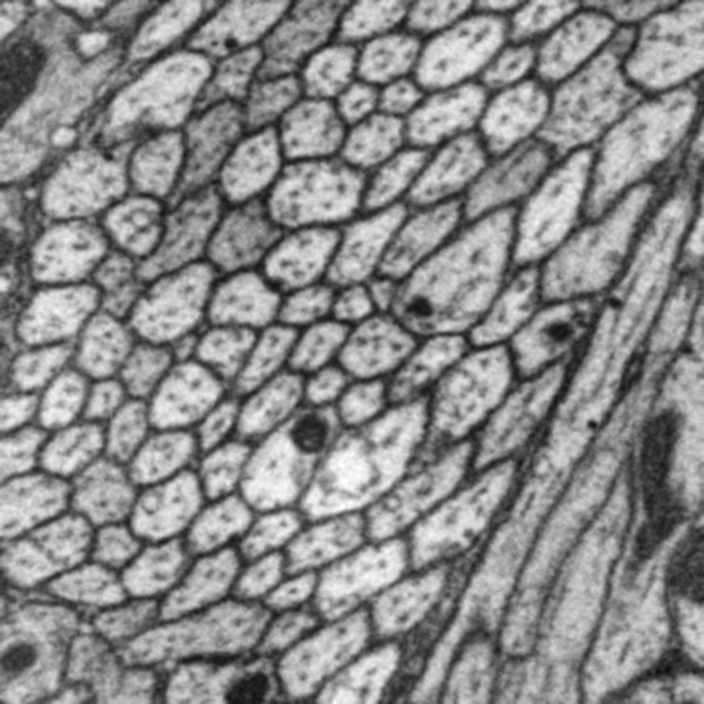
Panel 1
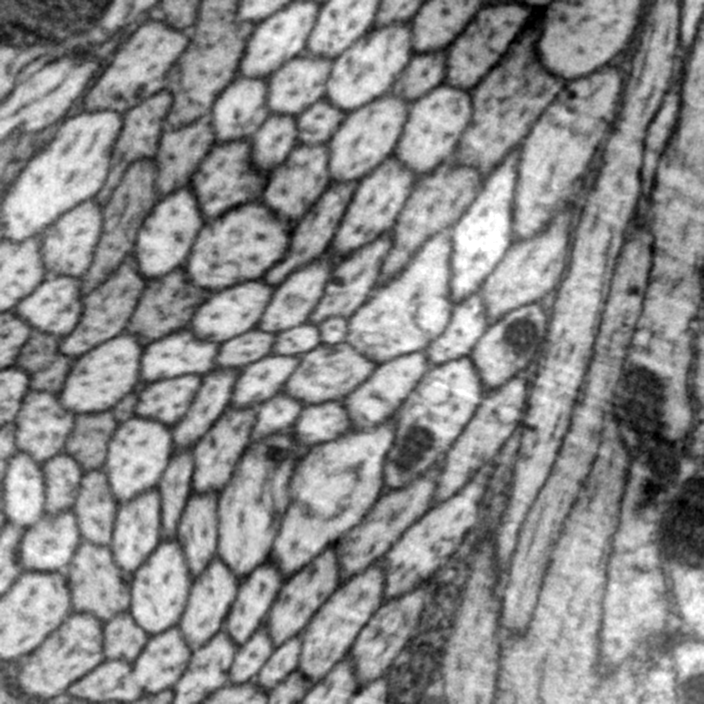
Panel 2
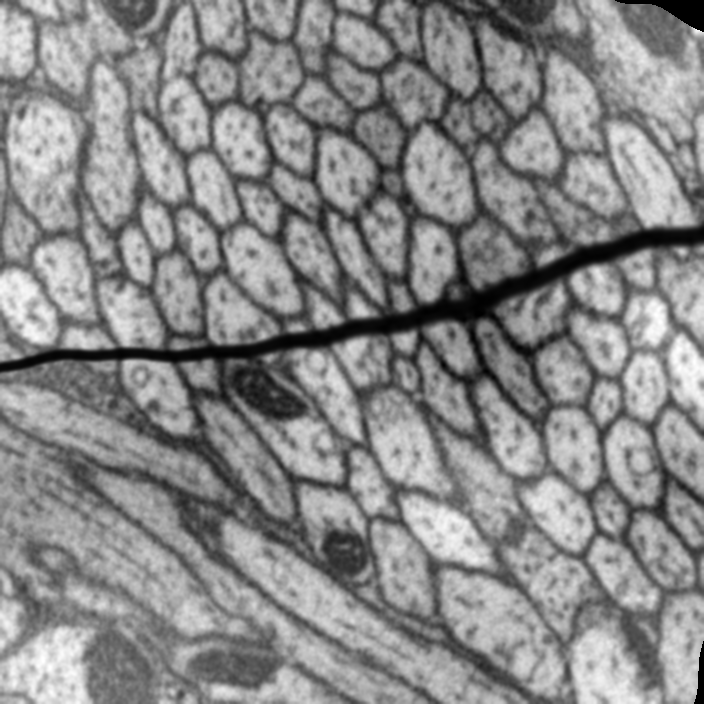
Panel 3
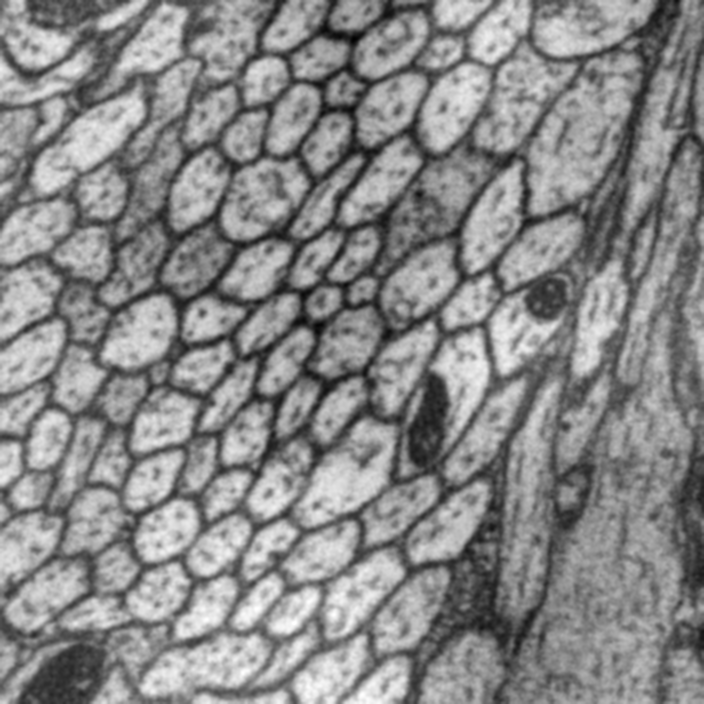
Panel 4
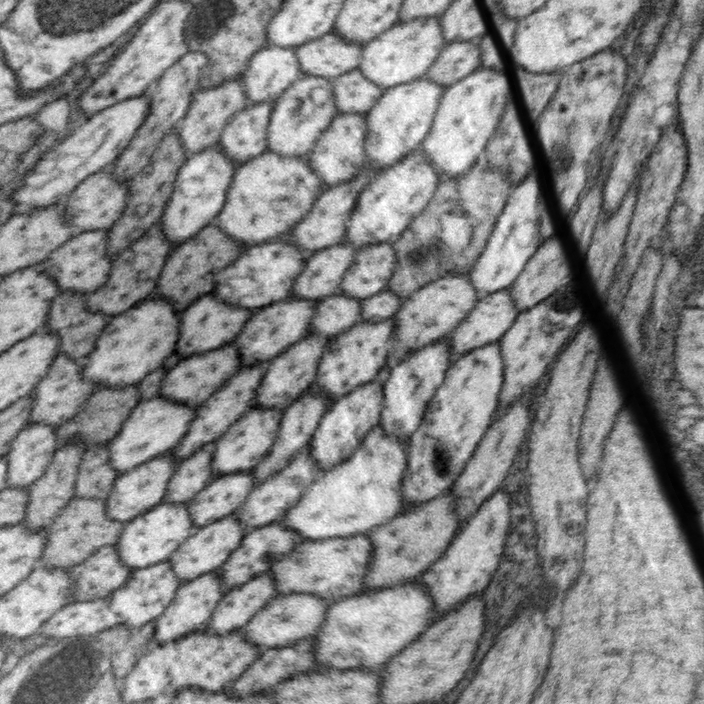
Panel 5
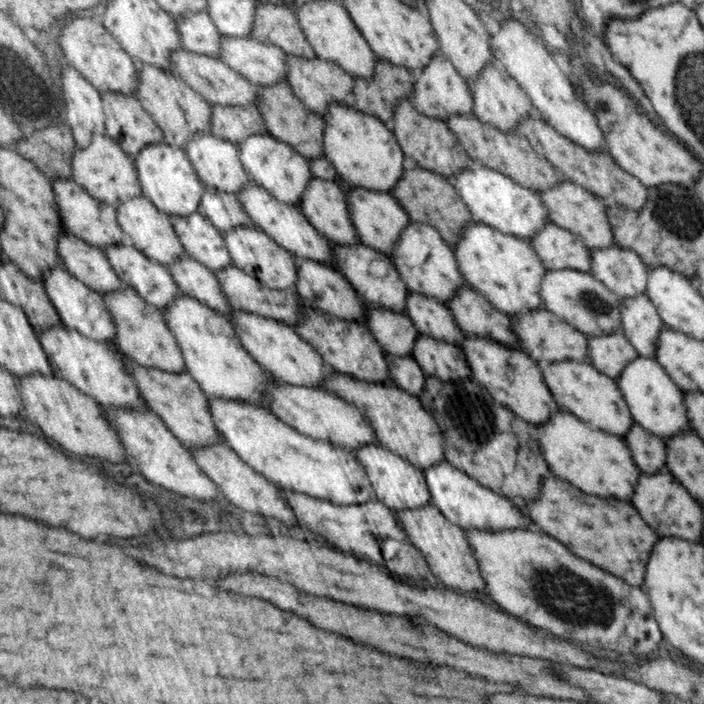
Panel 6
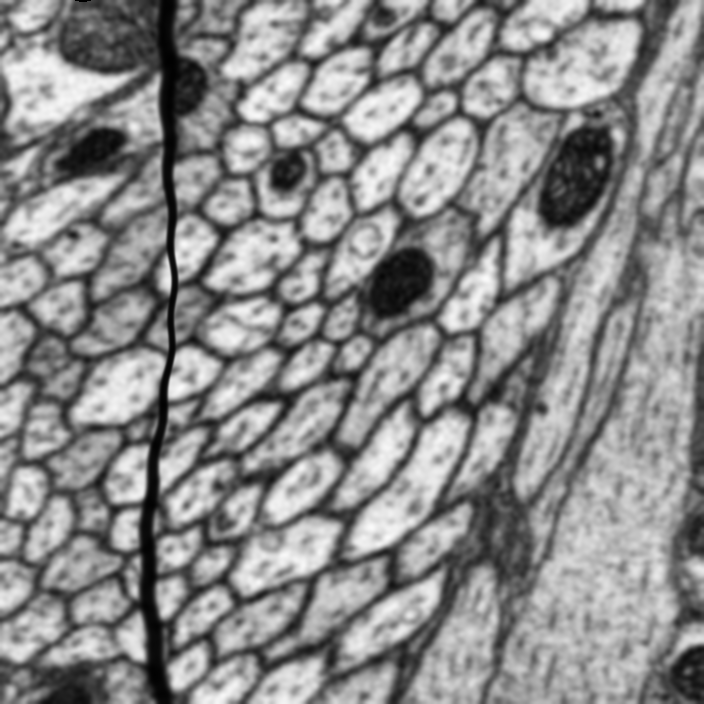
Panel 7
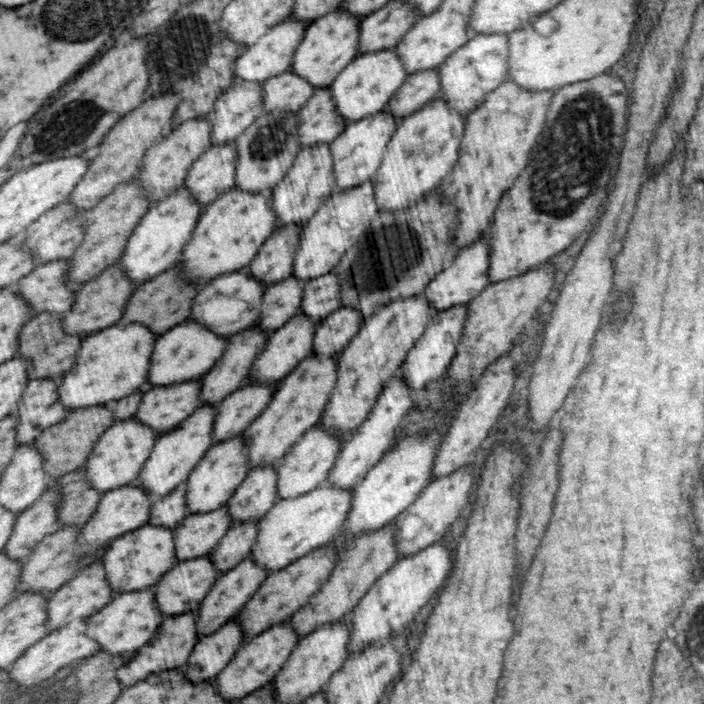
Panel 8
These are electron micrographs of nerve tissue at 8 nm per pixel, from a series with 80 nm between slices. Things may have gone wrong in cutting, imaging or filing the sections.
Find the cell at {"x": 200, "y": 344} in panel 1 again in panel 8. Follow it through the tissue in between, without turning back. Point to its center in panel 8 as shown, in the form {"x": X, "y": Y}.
{"x": 162, "y": 409}

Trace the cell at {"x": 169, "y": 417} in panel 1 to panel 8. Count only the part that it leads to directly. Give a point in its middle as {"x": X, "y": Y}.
{"x": 117, "y": 460}

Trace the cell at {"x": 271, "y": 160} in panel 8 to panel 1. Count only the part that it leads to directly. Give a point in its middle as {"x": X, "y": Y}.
{"x": 360, "y": 100}

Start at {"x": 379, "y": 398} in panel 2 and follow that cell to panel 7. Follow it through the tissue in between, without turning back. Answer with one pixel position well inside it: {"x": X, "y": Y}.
{"x": 389, "y": 446}

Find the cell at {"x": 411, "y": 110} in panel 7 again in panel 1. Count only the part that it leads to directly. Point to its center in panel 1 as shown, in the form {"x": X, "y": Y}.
{"x": 461, "y": 53}

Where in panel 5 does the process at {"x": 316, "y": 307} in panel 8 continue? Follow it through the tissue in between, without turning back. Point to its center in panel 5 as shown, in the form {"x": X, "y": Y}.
{"x": 370, "y": 276}

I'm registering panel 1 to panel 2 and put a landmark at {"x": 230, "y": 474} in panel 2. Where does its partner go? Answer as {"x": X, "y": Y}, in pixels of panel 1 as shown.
{"x": 262, "y": 444}

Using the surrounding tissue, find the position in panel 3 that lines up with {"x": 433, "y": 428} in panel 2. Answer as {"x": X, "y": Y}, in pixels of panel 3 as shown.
{"x": 287, "y": 427}

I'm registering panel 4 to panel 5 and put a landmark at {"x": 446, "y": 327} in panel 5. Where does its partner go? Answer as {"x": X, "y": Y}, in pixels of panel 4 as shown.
{"x": 423, "y": 317}

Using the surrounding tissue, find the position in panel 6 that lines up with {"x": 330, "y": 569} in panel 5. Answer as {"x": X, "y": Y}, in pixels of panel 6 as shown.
{"x": 153, "y": 347}

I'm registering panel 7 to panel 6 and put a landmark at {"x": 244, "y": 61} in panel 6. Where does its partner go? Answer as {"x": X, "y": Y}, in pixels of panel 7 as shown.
{"x": 35, "y": 492}

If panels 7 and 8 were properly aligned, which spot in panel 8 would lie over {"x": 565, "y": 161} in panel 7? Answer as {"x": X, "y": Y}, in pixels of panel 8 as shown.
{"x": 561, "y": 136}

